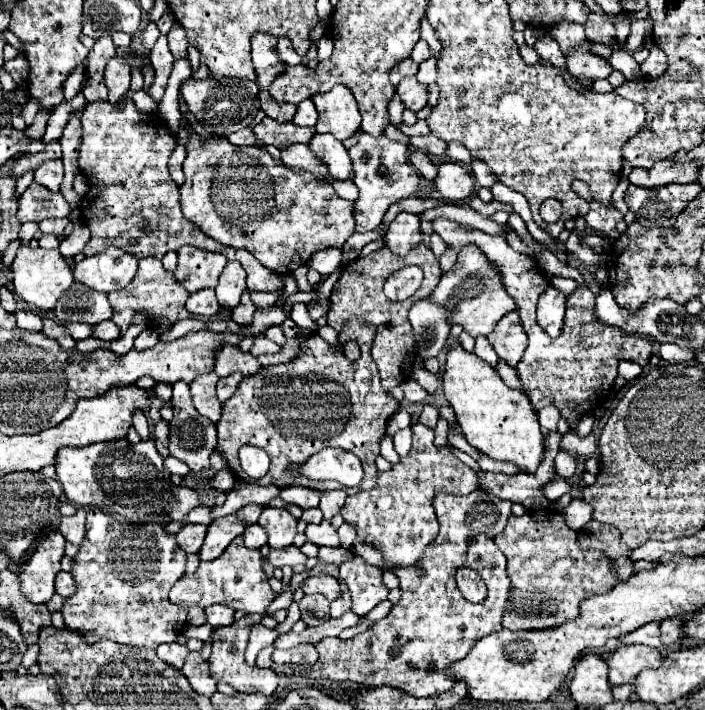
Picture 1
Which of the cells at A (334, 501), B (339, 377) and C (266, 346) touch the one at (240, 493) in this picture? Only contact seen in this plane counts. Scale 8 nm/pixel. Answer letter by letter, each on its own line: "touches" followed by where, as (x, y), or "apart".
A: apart
B: touches (259, 483)
C: apart

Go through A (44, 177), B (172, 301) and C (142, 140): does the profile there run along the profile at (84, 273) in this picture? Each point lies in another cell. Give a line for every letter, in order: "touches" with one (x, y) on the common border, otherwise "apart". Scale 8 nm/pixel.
A: apart
B: touches (129, 283)
C: touches (119, 248)

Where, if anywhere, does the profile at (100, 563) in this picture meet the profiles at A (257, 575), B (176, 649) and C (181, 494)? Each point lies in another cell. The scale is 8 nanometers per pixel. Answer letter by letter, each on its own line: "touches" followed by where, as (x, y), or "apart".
A: touches (171, 601)
B: touches (165, 642)
C: touches (102, 509)

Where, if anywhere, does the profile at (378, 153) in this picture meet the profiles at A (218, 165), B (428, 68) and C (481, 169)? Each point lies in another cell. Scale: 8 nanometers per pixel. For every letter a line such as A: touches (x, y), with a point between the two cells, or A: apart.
A: touches (353, 216)
B: apart
C: apart

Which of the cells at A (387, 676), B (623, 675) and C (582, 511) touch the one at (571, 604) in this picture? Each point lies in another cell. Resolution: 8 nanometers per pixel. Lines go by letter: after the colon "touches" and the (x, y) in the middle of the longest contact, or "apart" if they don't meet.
A: touches (506, 568)
B: apart
C: touches (568, 524)

